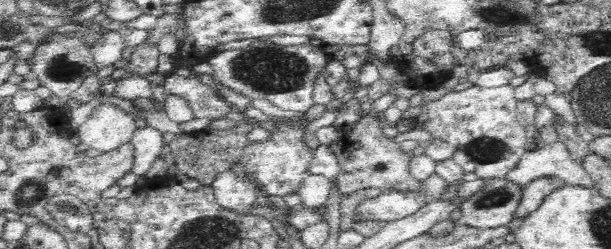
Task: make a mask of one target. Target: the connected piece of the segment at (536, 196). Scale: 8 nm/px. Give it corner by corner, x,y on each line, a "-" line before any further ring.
558,176
533,178
523,187
523,198
517,209
516,217
527,217
533,214
552,192
563,188
565,185
567,185
565,181

